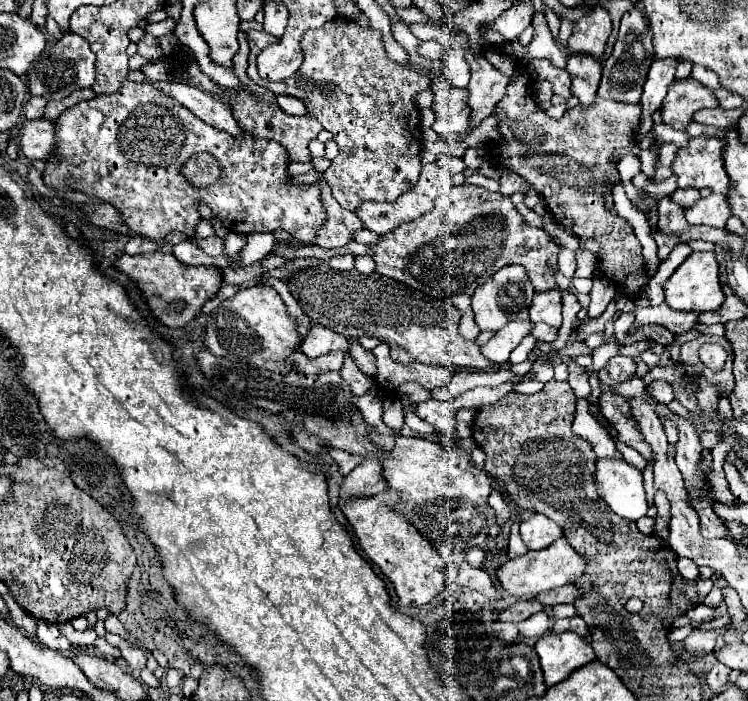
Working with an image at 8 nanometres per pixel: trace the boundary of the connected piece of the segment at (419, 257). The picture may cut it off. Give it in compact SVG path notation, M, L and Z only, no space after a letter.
M466 183L454 185L452 191L446 191L436 199L436 205L432 211L428 211L426 215L420 215L414 221L402 223L400 227L396 227L386 235L380 235L378 243L368 245L368 249L372 249L372 259L380 275L406 283L408 287L418 289L430 297L452 299L458 311L462 313L460 333L464 339L474 339L480 333L480 329L474 323L474 313L470 307L472 293L504 265L512 265L512 263L522 265L536 293L550 291L556 287L556 273L548 265L548 259L558 253L558 245L550 239L550 235L544 229L528 225L522 219L522 215L514 209L510 197L502 193L490 193L484 187L476 187L476 185L466 185Z

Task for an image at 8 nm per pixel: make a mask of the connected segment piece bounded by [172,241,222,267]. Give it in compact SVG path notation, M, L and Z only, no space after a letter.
M182 241L178 245L174 245L174 251L178 261L186 263L186 265L216 265L220 267L222 259L212 259L204 253L204 249L200 249L194 241Z

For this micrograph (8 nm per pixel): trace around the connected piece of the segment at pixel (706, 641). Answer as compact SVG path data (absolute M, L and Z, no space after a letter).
M729 623L721 628L717 629L692 629L692 633L684 639L684 647L686 651L690 651L692 655L706 655L714 649L714 643L718 636L724 635L731 627L732 623Z

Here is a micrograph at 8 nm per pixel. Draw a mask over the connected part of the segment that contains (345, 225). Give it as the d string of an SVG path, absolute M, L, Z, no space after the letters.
M316 173L316 175L318 175L316 185L320 187L320 199L326 209L326 221L320 227L320 231L316 233L316 245L342 247L348 241L352 241L352 233L356 229L364 229L364 225L360 223L360 219L352 211L346 211L336 203L324 175L322 173Z

